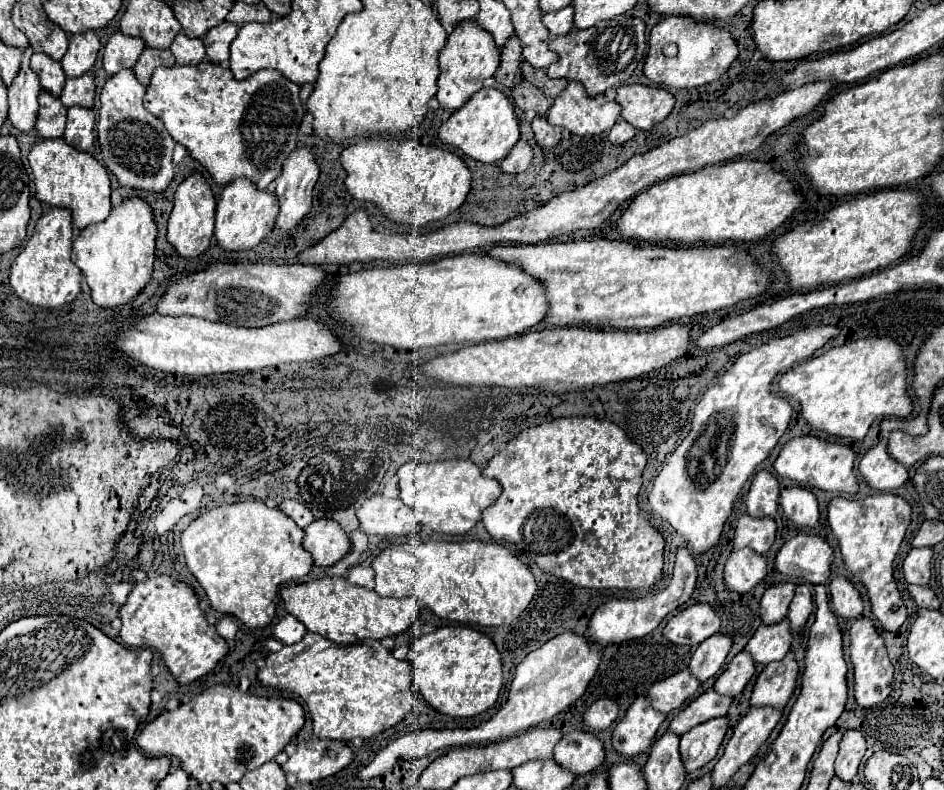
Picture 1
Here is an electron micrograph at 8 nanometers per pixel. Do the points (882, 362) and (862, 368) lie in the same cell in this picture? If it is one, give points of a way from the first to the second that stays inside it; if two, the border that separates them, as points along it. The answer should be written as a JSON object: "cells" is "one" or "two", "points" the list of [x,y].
{"cells":"one","points":[[871,363]]}

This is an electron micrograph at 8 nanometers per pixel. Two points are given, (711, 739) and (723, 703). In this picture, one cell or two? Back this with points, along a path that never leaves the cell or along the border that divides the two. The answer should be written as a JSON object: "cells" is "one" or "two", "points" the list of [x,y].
{"cells":"two","points":[[680,737],[685,732],[695,728],[695,726],[703,724],[703,722],[726,716]]}

